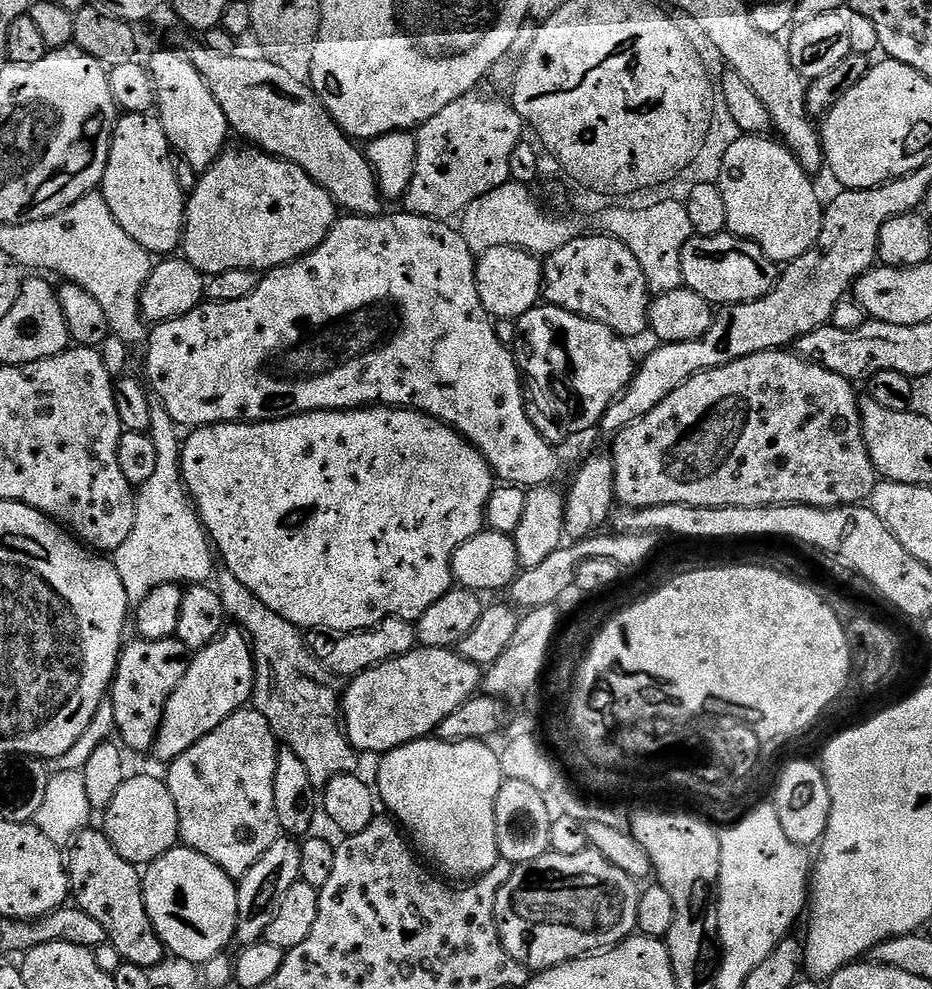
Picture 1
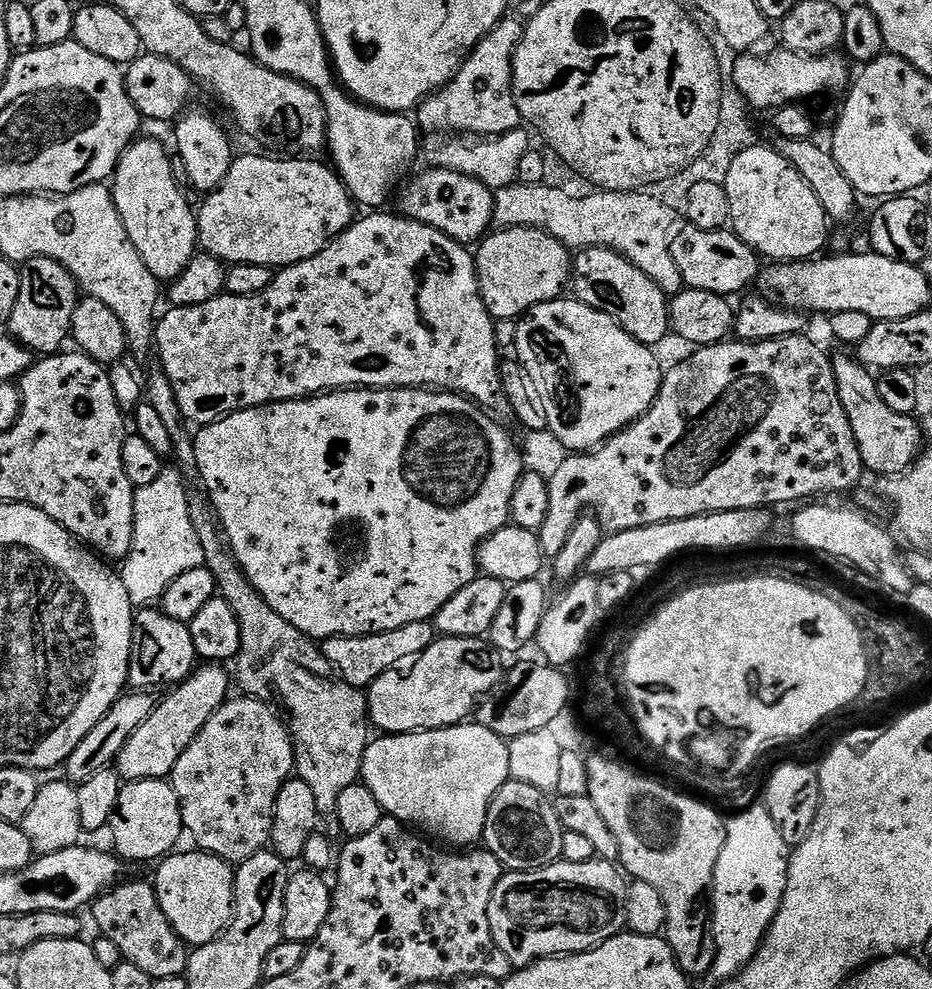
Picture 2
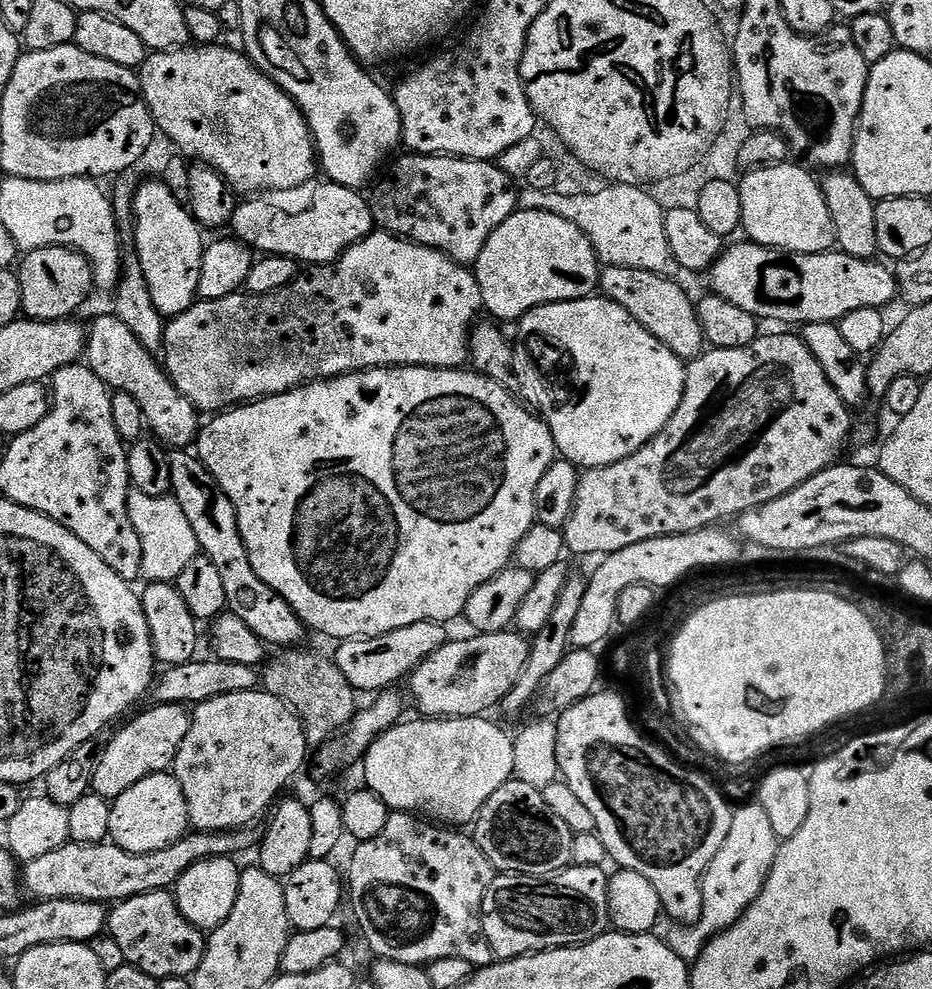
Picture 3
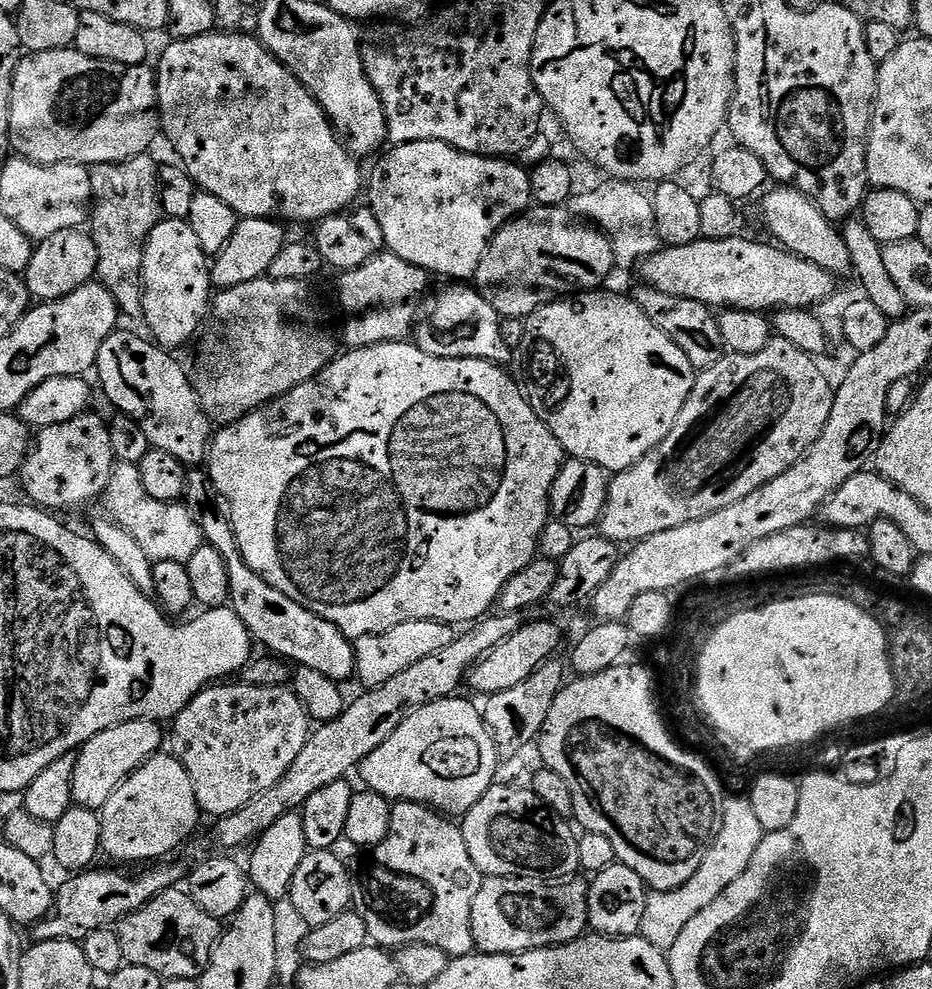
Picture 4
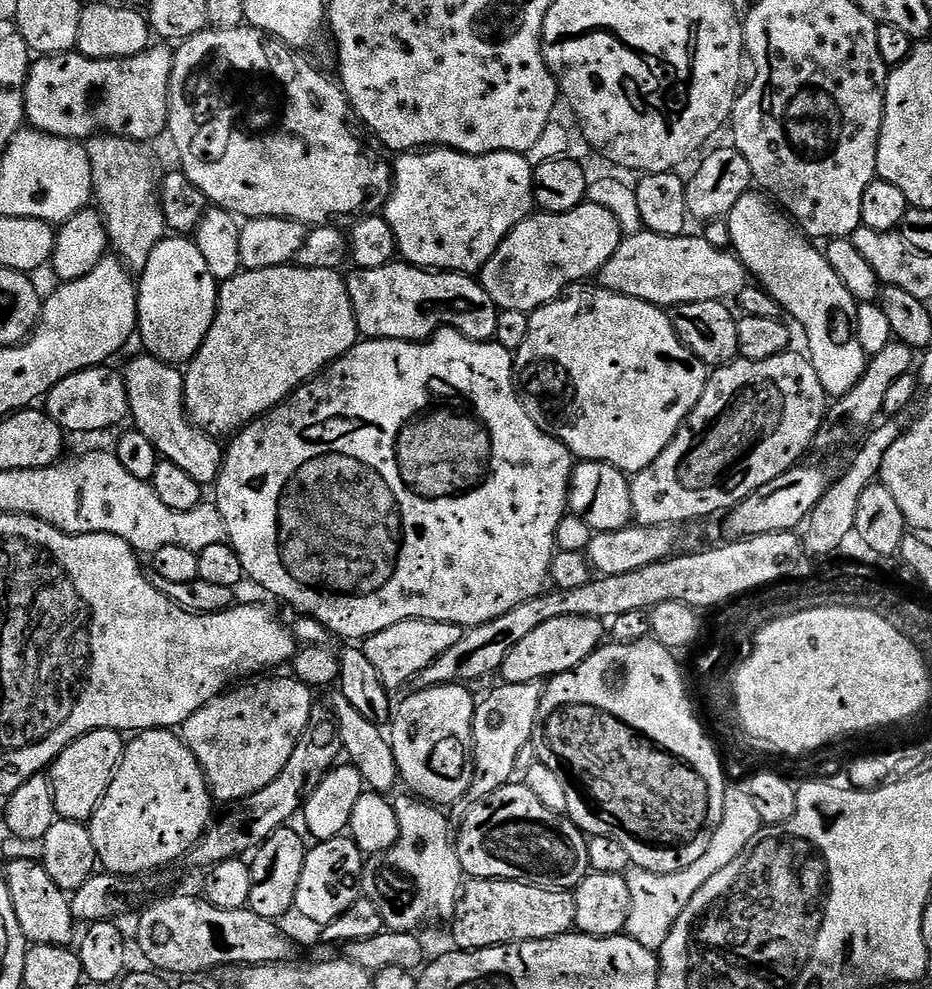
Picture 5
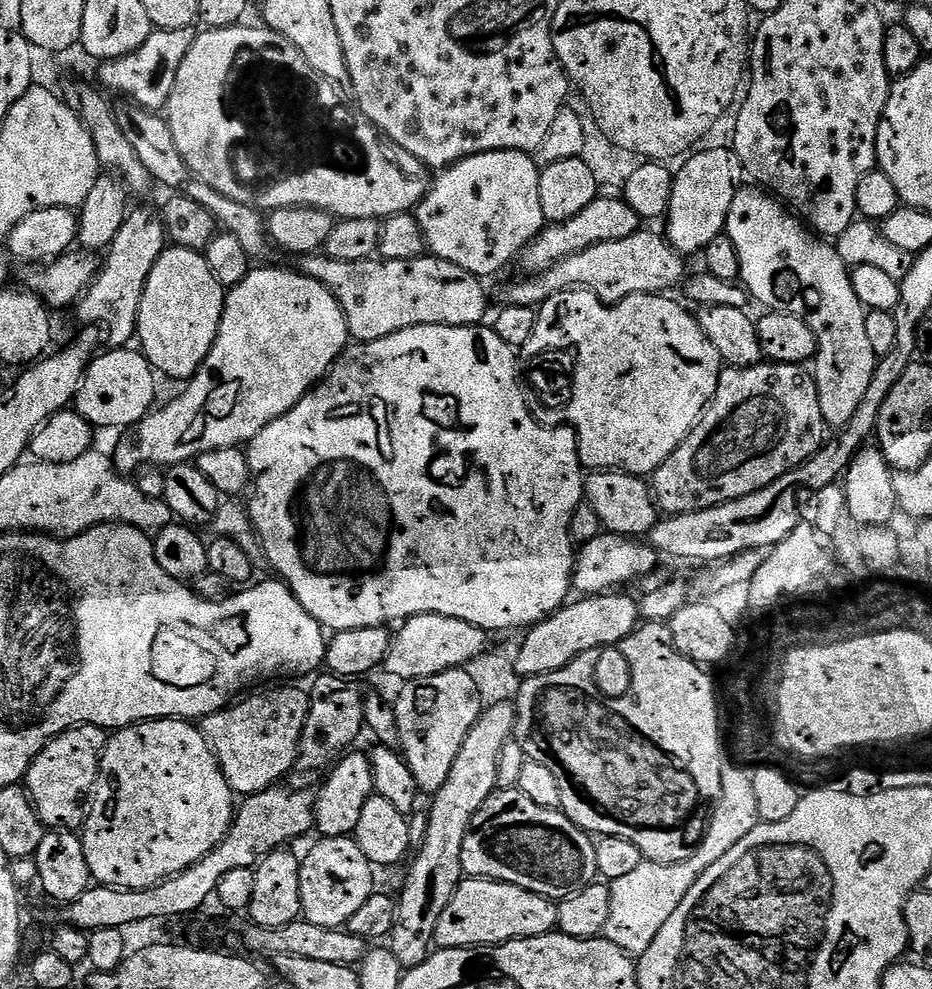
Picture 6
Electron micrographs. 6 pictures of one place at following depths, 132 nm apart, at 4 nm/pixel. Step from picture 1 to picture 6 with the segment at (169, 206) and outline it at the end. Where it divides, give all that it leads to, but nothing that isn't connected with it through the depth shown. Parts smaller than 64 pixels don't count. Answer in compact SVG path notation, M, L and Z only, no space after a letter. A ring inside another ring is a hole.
M165 247L154 262L154 270L150 270L138 321L139 347L161 377L187 382L196 375L216 341L225 295L218 278L210 274L204 252Z

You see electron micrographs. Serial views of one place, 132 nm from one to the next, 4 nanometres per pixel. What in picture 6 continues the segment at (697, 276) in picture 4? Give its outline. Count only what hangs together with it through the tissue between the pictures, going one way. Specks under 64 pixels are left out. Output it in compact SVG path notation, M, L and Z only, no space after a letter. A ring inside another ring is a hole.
M641 230L630 234L630 238L618 238L614 242L602 242L598 246L590 246L578 254L570 254L570 258L562 258L558 263L552 264L545 272L537 272L529 275L528 280L520 280L512 288L511 303L527 308L536 308L554 294L566 292L570 288L584 288L594 293L597 298L606 305L617 304L631 296L654 296L668 294L672 287L679 285L685 279L685 257L677 252L663 235L656 232Z

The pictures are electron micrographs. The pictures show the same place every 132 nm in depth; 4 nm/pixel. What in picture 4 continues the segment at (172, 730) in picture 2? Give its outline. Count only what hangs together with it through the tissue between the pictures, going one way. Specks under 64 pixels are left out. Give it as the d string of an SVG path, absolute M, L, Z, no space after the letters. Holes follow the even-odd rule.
M131 720L118 726L110 726L94 738L87 740L75 753L74 782L72 783L72 803L78 808L99 810L110 802L110 794L118 790L127 776L138 770L151 756L157 755L165 747L166 732L155 720Z

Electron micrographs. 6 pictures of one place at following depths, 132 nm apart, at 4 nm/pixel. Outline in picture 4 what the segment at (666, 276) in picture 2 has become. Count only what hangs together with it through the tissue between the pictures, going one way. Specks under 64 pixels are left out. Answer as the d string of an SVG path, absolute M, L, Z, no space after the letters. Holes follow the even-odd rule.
M608 178L605 181L605 184L600 184L589 192L577 191L568 201L567 211L573 217L599 228L607 236L612 243L617 269L643 265L644 261L649 260L662 247L651 195L647 191L644 193L640 189L643 187L631 180Z

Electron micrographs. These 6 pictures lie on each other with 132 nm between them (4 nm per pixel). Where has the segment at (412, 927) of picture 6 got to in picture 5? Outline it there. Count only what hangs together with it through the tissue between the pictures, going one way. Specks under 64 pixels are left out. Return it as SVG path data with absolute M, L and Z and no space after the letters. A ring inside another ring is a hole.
M535 680L525 684L501 683L499 687L476 705L472 723L472 763L476 765L476 769L466 797L469 805L484 800L494 794L494 790L509 783L518 750L529 747L532 742L532 731L538 718L538 706L542 702L544 684Z

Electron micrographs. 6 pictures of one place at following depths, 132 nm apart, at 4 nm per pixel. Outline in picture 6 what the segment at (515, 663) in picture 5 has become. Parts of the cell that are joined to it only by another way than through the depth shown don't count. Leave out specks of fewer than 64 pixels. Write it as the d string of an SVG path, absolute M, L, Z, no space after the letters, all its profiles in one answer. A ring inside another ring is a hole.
M613 590L607 594L573 599L545 620L532 625L527 629L525 636L528 637L523 637L520 643L517 674L521 678L550 674L554 670L564 668L583 652L595 648L607 650L611 644L612 647L619 645L620 641L636 631L642 620L639 603L628 596L620 595L624 594Z

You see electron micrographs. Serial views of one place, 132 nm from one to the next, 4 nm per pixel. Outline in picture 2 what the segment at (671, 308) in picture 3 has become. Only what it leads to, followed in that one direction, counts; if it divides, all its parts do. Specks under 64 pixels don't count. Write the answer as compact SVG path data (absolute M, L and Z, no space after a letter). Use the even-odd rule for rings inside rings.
M581 248L572 261L570 288L575 299L581 300L602 314L610 314L635 340L649 346L657 346L670 336L672 322L668 313L670 297L638 266L630 263L609 248Z

